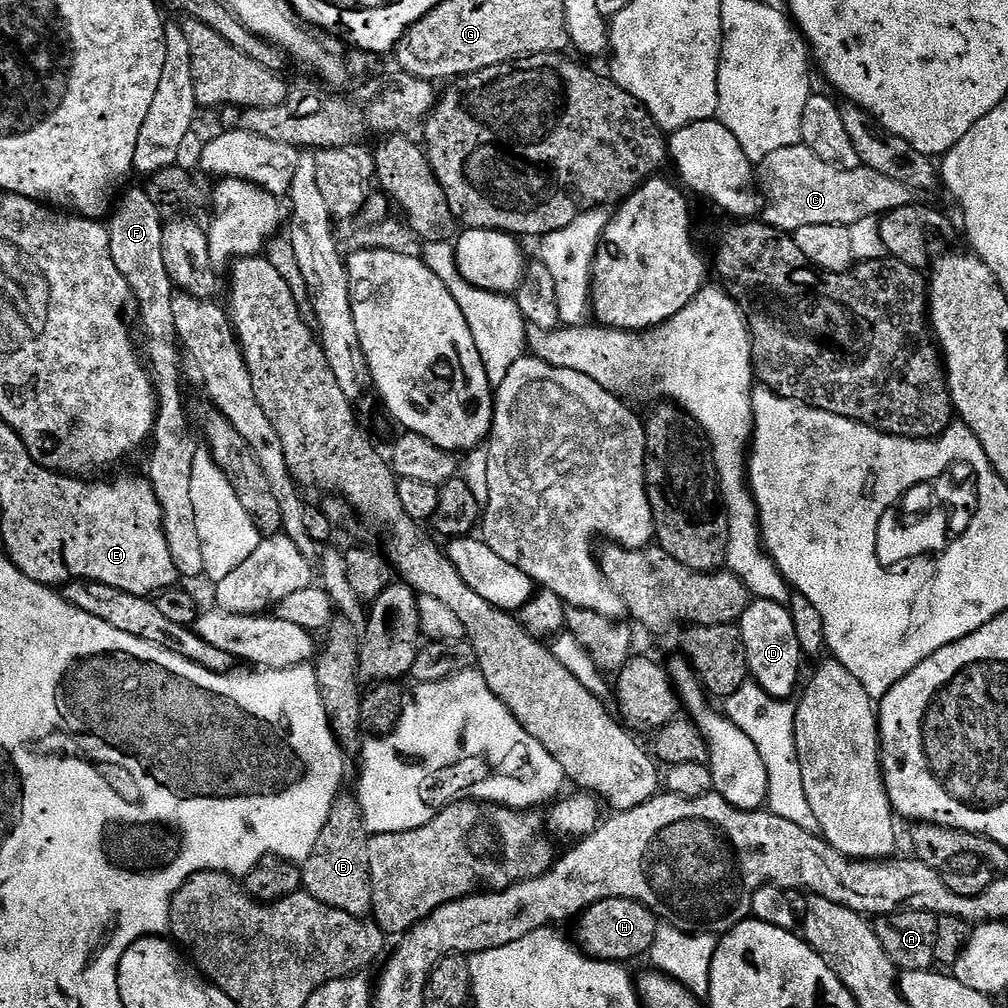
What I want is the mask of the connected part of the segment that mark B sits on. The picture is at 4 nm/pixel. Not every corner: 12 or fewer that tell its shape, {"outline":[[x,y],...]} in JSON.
{"outline":[[337,796],[302,864],[309,896],[367,917],[368,842],[360,801]]}

